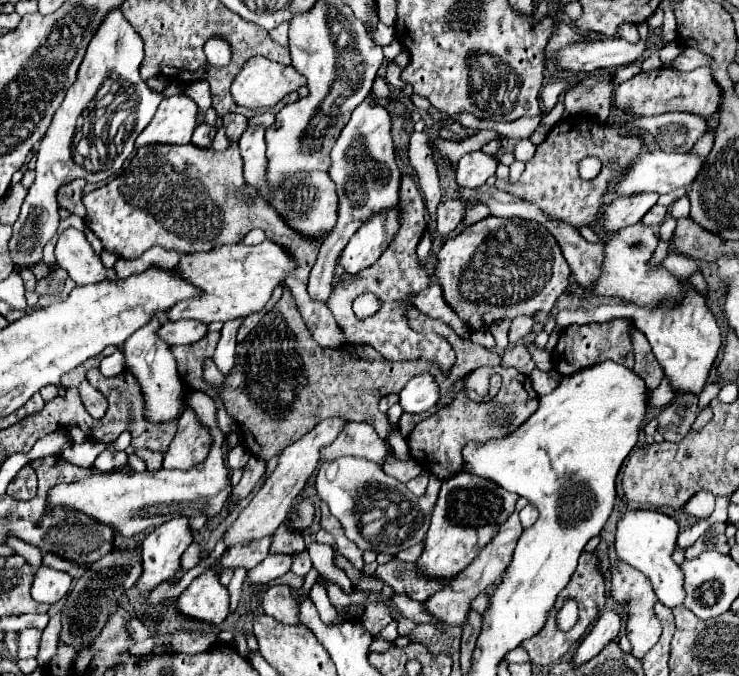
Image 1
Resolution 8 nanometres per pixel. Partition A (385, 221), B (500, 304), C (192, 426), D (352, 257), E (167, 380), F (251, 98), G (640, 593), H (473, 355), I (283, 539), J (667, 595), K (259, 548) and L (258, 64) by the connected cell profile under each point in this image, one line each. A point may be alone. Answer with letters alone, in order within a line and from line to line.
A D
B
C
E
F L
G
H
I
J
K

